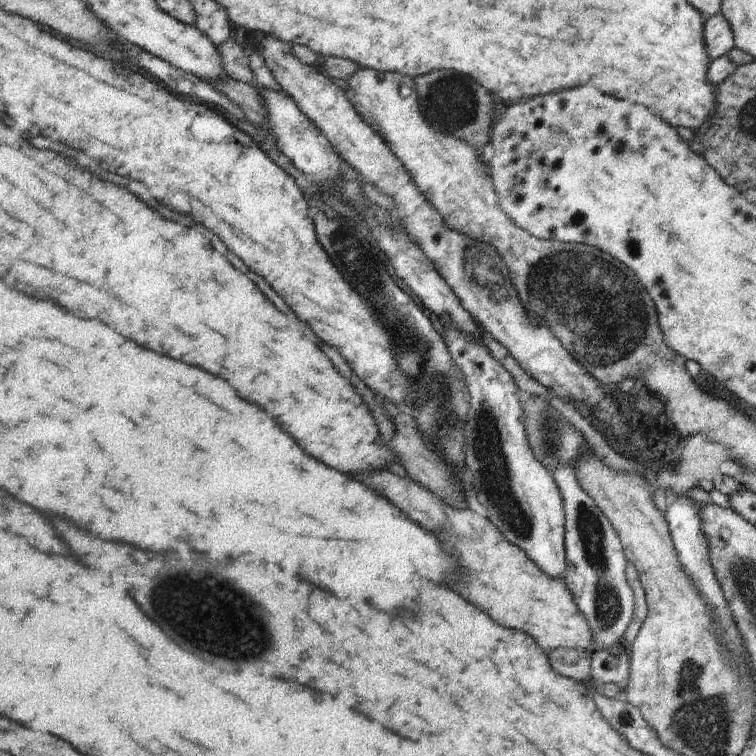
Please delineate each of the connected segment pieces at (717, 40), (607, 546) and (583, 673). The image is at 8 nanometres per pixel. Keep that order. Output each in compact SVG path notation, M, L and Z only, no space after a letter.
M721 12L711 18L705 18L703 36L711 60L717 60L733 50L733 30Z
M551 452L549 458L553 458L553 462L555 462L551 476L553 476L553 480L559 488L559 494L563 498L563 508L565 508L565 572L563 572L563 580L565 580L569 592L573 594L575 604L579 606L579 612L591 624L591 630L593 630L595 640L597 640L597 650L607 648L607 646L615 646L617 642L623 642L623 630L631 622L631 614L633 614L633 608L635 608L633 590L625 582L627 558L623 556L621 540L619 540L617 532L613 530L613 526L609 524L609 520L603 516L603 512L593 502L593 498L589 498L581 490L577 478L575 478L575 470L571 466L573 462L557 460L555 452Z
M555 648L553 652L549 652L549 664L551 668L571 680L589 684L589 676L591 676L591 658L593 652L587 650L567 650L567 648Z

